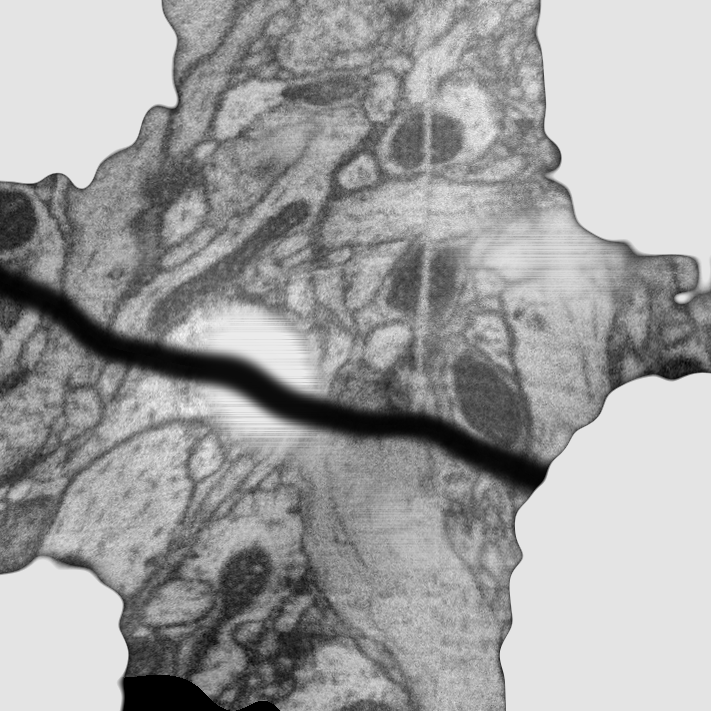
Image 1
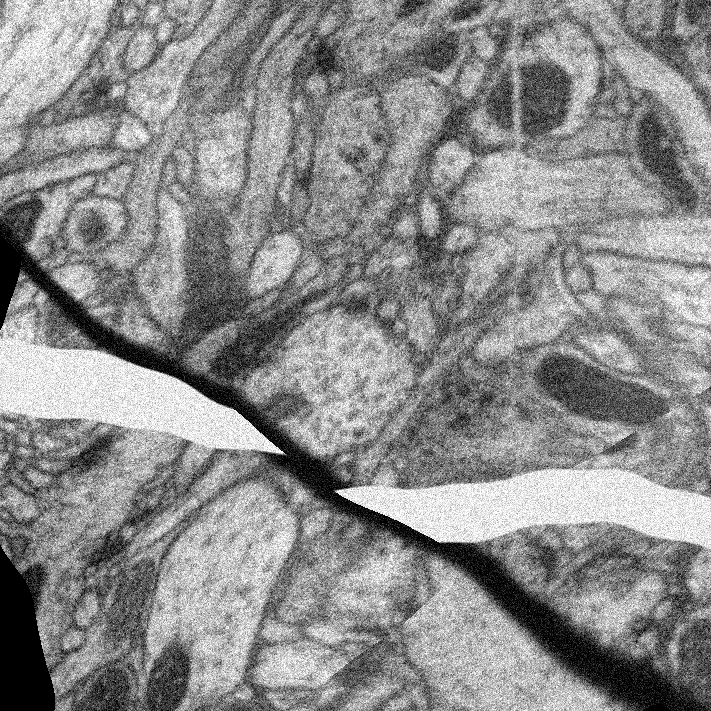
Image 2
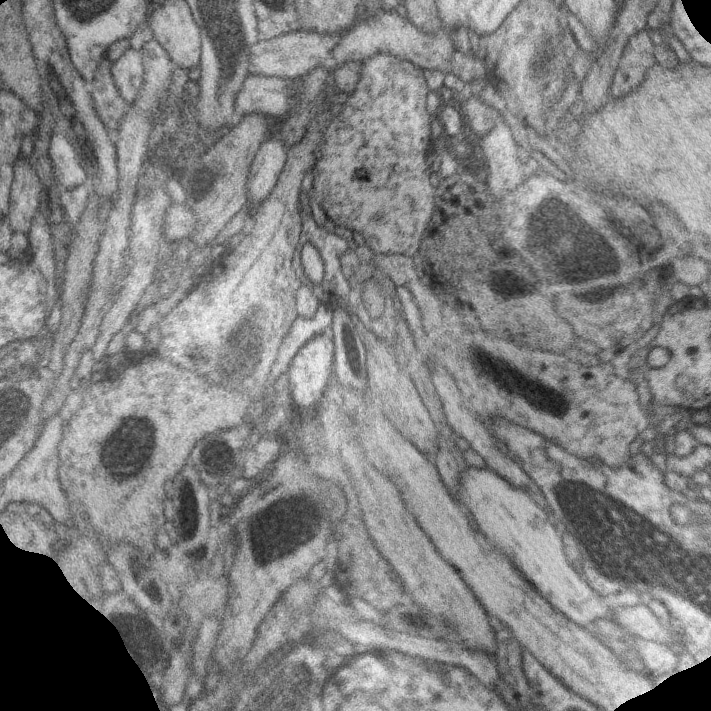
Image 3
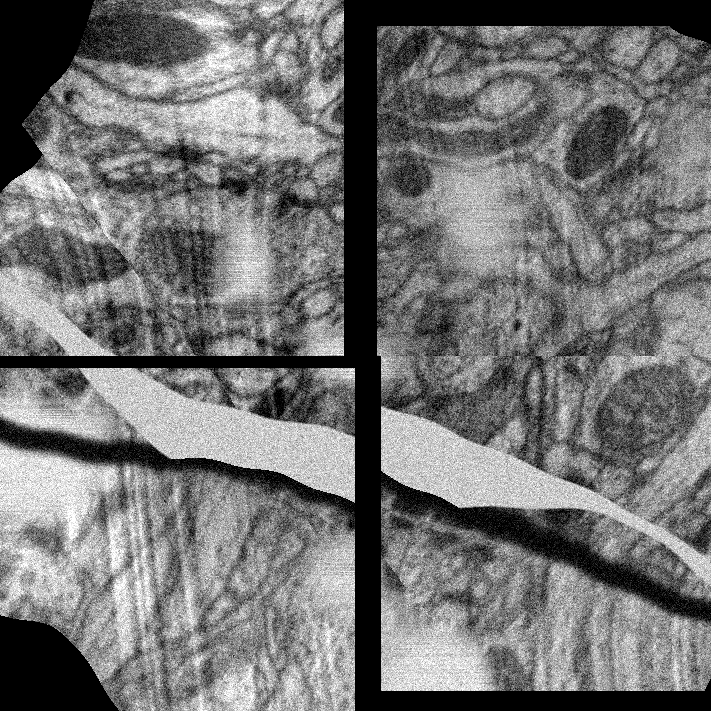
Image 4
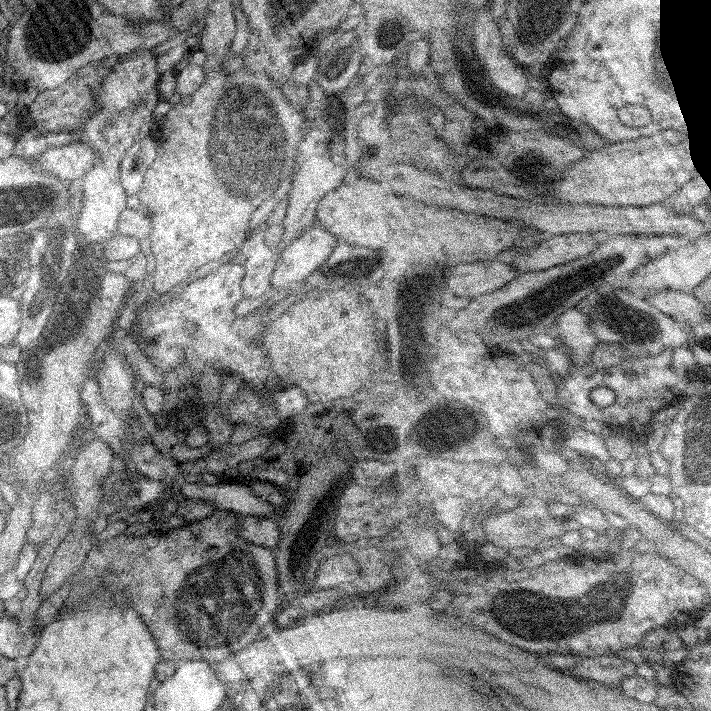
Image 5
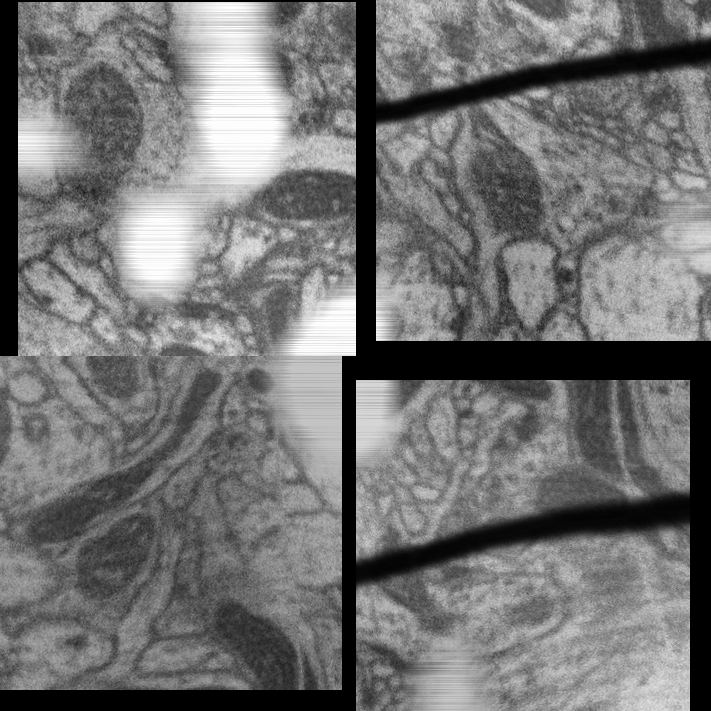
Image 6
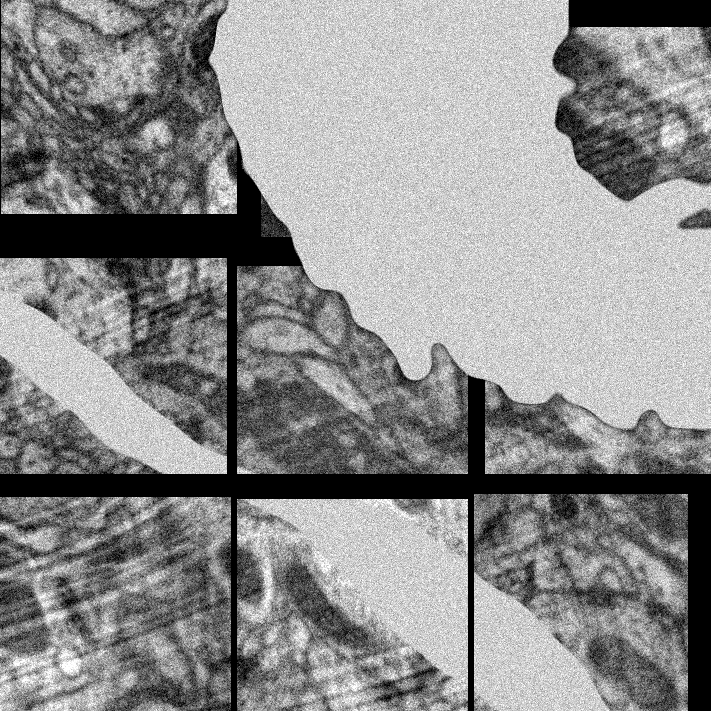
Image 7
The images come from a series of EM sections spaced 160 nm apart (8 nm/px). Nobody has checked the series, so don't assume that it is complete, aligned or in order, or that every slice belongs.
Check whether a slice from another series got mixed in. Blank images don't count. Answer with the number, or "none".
none

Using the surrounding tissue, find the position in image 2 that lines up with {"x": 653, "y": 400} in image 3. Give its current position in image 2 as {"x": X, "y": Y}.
{"x": 632, "y": 554}

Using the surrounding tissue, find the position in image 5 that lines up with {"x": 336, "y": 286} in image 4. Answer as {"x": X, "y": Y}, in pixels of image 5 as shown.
{"x": 213, "y": 285}

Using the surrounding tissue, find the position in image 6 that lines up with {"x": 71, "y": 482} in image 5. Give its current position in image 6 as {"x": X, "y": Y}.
{"x": 642, "y": 78}

